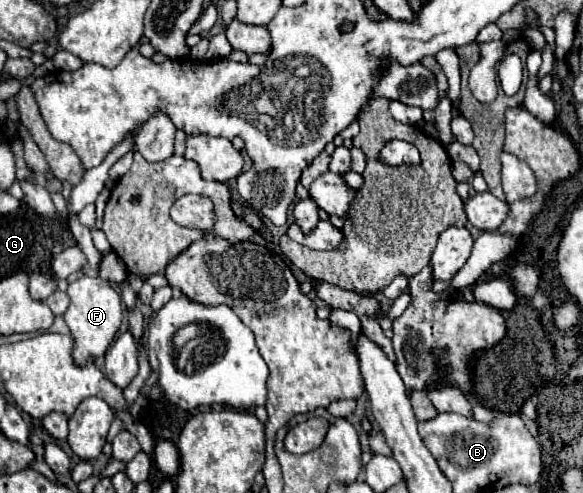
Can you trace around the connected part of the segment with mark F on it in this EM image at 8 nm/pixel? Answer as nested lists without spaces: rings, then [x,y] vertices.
[[[83,276],[75,282],[71,282],[67,294],[71,298],[71,304],[63,318],[71,330],[71,336],[75,338],[73,358],[75,358],[75,362],[83,364],[87,358],[103,356],[107,346],[113,342],[113,338],[123,322],[123,302],[121,302],[119,292],[109,282],[105,282],[101,278],[89,278],[89,276]]]

